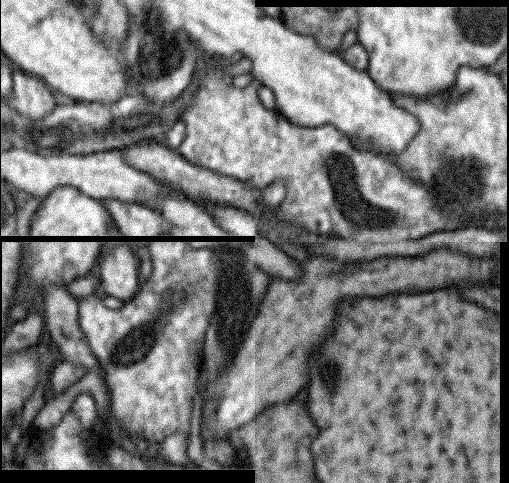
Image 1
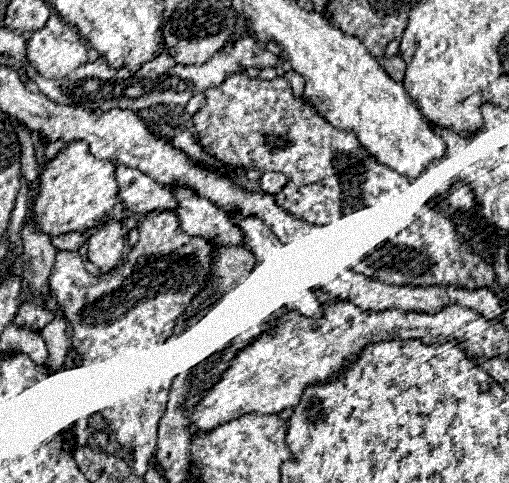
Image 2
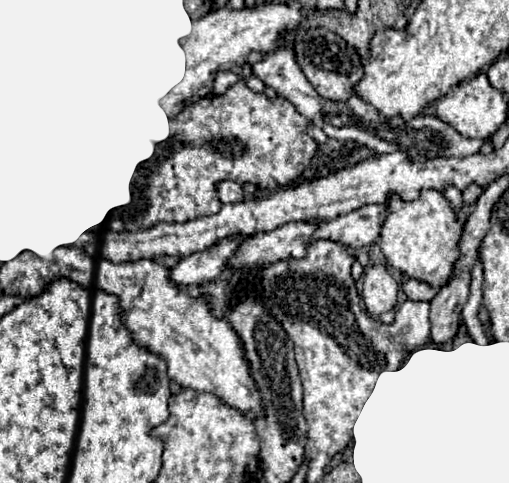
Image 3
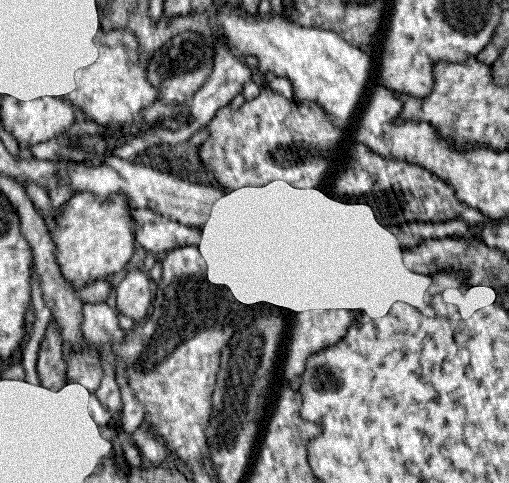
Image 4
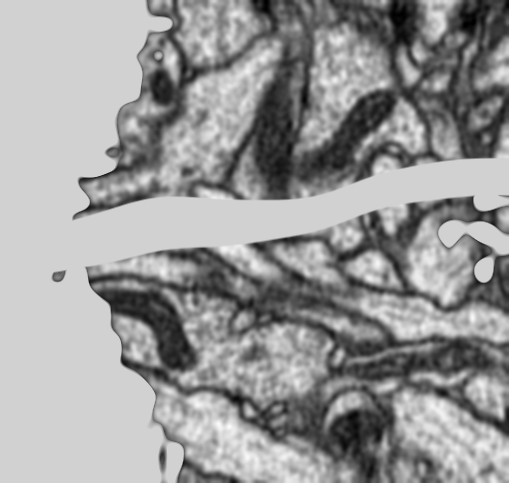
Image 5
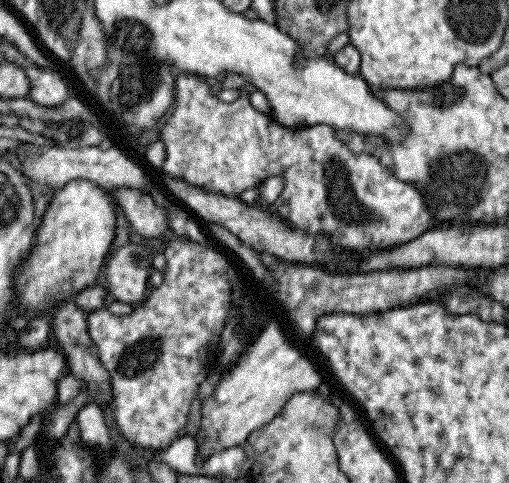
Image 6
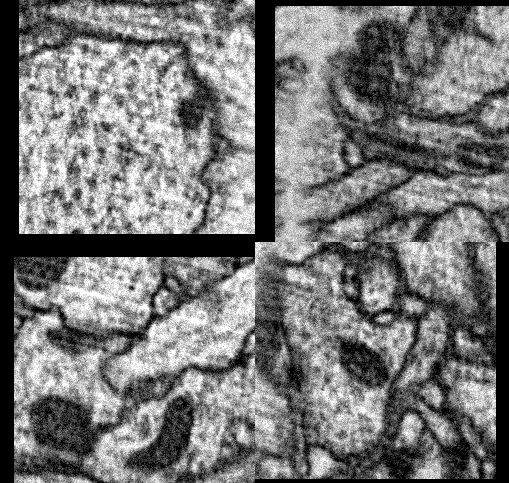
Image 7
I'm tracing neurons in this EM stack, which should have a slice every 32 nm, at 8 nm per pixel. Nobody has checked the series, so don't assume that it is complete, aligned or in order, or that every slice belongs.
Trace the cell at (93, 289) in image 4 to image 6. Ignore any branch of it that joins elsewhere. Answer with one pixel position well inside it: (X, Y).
(93, 300)

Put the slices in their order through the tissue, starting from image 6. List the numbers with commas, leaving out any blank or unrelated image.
6, 7, 1, 5, 2, 3, 4

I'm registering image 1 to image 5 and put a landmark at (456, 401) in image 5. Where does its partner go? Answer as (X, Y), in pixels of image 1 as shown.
(63, 92)

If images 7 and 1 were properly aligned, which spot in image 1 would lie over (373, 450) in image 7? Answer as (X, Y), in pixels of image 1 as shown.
(122, 435)

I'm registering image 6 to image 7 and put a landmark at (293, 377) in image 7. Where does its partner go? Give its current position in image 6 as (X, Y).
(213, 366)

